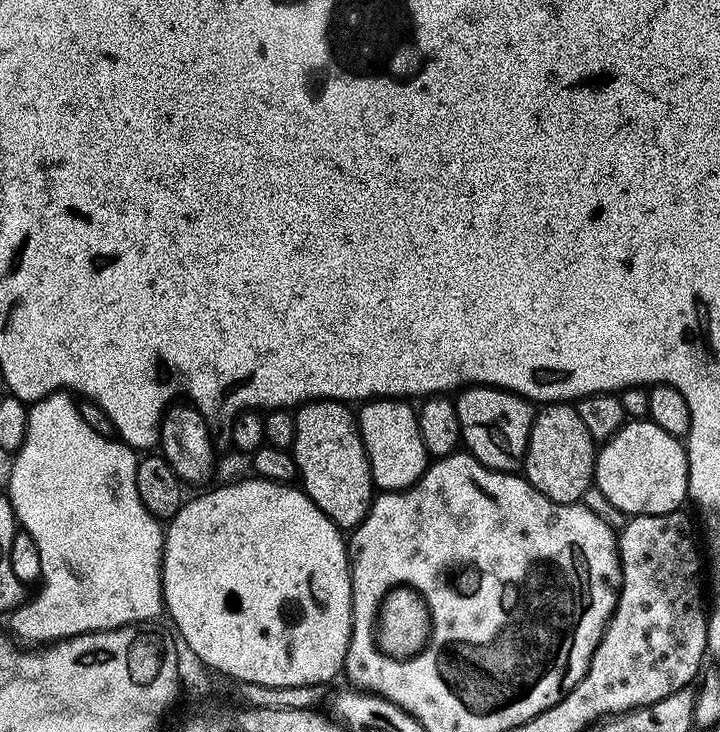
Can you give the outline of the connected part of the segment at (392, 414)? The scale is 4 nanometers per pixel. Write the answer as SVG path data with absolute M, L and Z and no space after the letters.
M381 398L369 400L359 409L358 419L362 442L366 446L366 454L372 471L372 483L377 489L385 492L398 492L416 483L419 476L424 473L430 463L426 446L422 442L422 434L418 430L417 409L411 408L409 401L404 398Z

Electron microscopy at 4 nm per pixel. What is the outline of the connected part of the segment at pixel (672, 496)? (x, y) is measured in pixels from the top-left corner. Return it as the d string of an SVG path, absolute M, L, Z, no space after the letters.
M647 418L629 419L607 442L599 445L596 454L596 479L594 486L601 491L607 502L623 512L625 517L646 514L666 514L681 507L688 494L688 450L681 437L666 434L662 426Z

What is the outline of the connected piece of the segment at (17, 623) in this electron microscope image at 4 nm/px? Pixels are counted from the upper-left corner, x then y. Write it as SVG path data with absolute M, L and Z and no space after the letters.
M67 391L52 392L45 400L37 400L29 407L26 422L26 438L22 446L11 457L12 473L8 476L6 495L12 501L12 510L16 513L19 527L34 538L38 546L38 558L42 558L42 583L40 593L12 609L7 617L7 631L17 641L28 646L44 646L57 640L68 640L71 636L81 636L87 632L110 632L114 628L140 626L152 622L156 615L164 612L164 591L162 590L162 562L164 561L164 528L161 521L152 516L143 505L139 496L138 483L135 481L138 456L133 449L119 439L103 437L82 418L77 408L77 401Z

